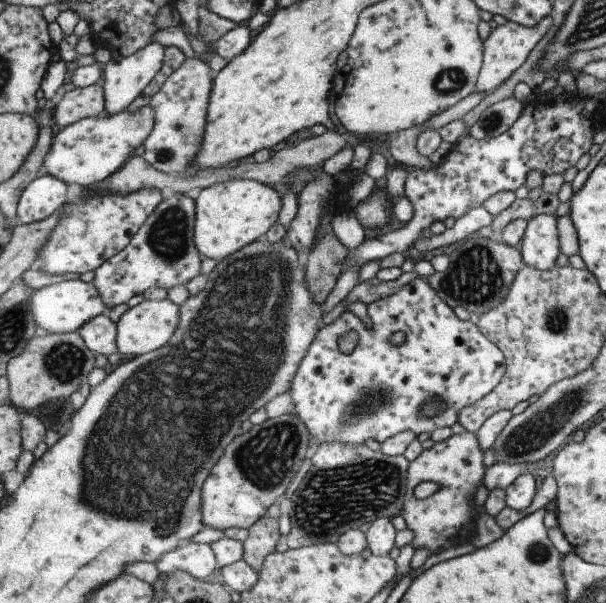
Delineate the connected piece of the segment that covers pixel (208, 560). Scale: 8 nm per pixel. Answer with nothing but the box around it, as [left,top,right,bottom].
[155,541,221,581]

